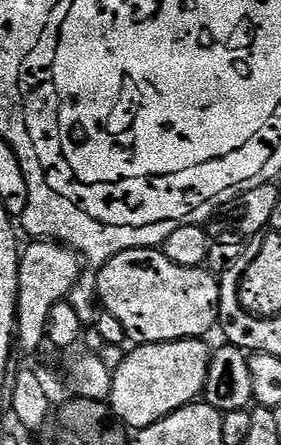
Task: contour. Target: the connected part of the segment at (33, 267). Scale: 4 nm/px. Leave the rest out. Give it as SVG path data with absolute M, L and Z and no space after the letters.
M30 242L21 249L18 258L18 314L16 317L16 344L26 352L34 352L47 343L46 327L52 306L63 303L70 291L80 282L84 269L77 252L57 242Z

